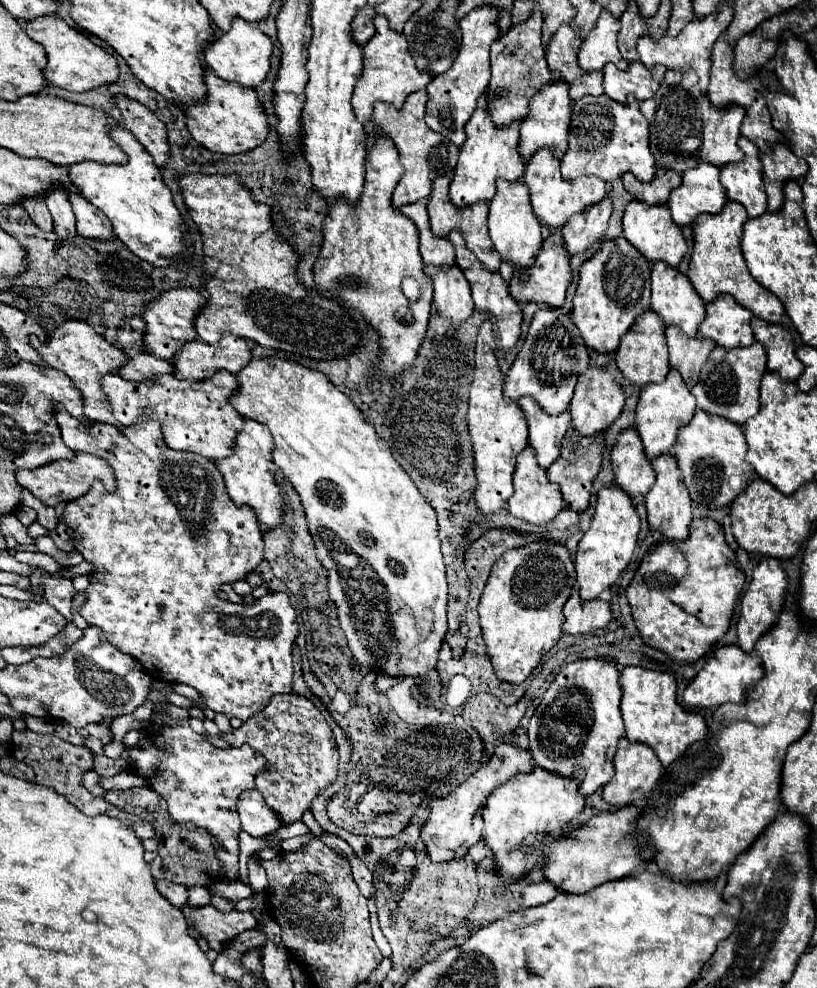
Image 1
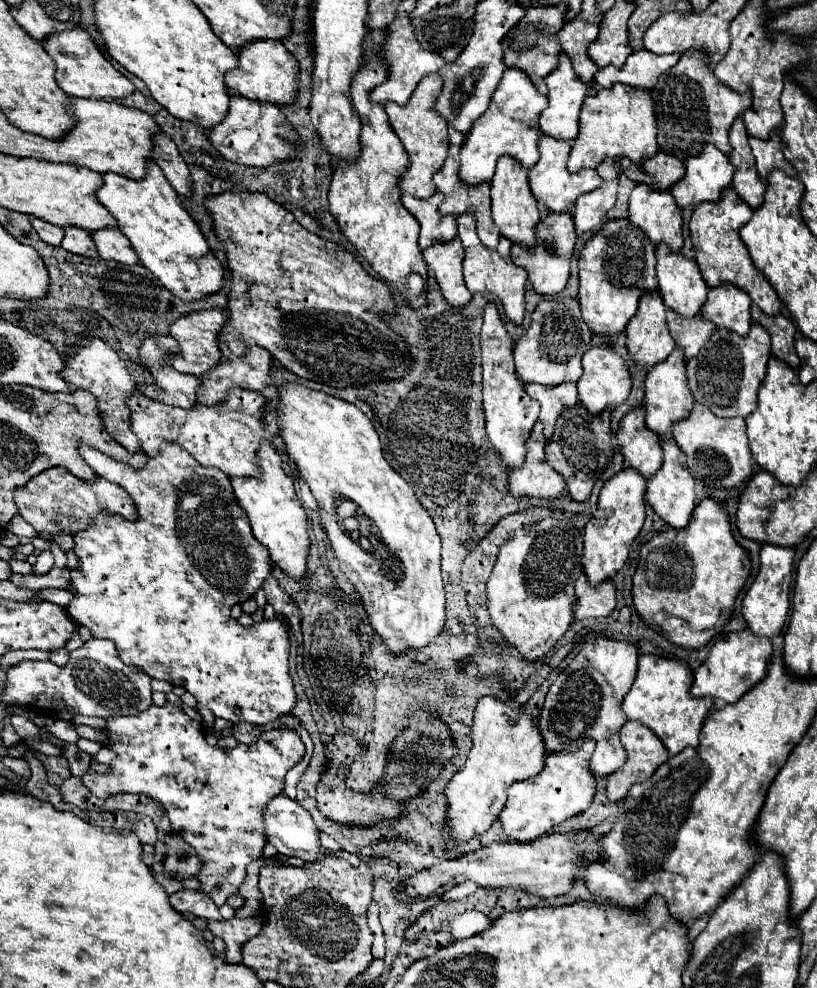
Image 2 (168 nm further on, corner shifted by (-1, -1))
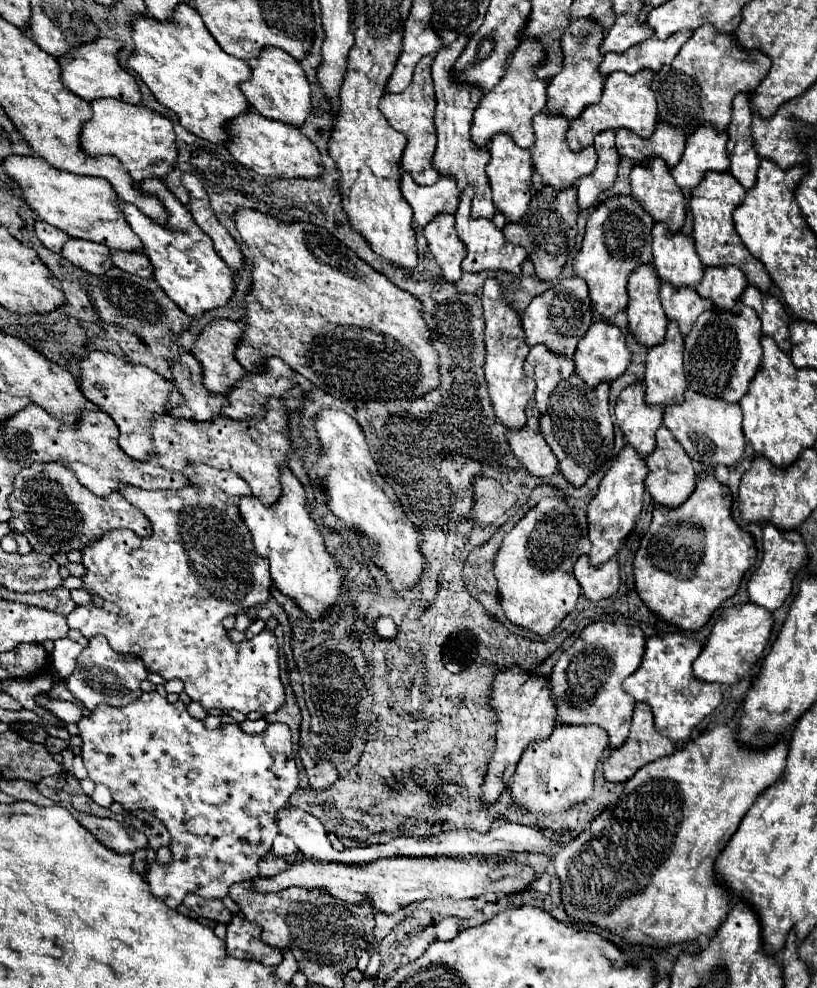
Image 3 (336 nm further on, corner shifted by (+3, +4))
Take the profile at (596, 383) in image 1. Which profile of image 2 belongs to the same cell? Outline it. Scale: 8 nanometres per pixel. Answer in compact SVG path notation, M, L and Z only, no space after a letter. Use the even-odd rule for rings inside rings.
M592 346L582 356L584 374L578 380L578 396L580 402L588 408L588 412L602 412L604 408L616 408L626 402L630 394L630 372L626 362L612 350L612 346Z

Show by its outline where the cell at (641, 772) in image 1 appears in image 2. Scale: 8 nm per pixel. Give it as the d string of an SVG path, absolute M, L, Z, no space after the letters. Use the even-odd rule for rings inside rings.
M628 720L620 732L620 738L628 758L618 772L608 776L606 798L610 802L622 800L632 784L644 782L660 764L670 758L670 752L664 748L658 736L654 736L654 732L638 720Z

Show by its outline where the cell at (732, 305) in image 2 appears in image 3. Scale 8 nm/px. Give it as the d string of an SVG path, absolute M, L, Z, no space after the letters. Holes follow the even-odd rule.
M708 267L696 291L702 299L710 299L716 307L734 311L746 285L746 277L738 267Z

